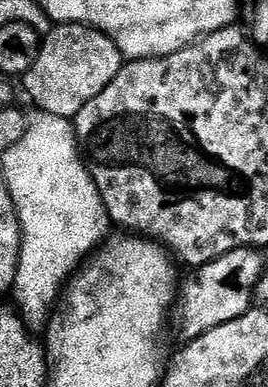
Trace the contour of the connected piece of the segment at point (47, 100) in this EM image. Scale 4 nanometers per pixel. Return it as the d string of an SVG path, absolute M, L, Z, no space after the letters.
M60 23L49 28L46 36L39 42L36 60L29 67L27 73L23 74L22 81L28 88L33 103L37 105L37 110L72 119L87 101L94 99L94 95L98 95L110 84L114 75L118 75L122 64L122 54L116 44L104 32L98 27L90 25Z

